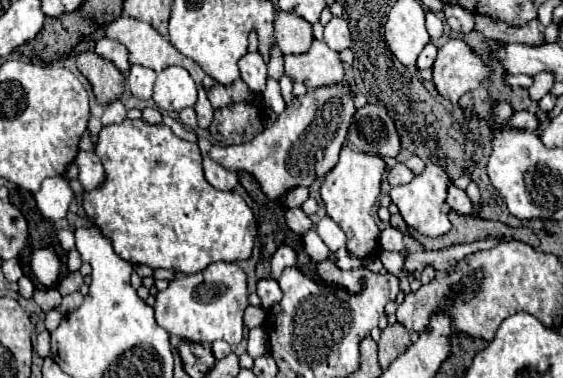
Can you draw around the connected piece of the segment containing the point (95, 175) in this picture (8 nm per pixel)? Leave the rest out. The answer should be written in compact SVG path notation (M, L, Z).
M79 151L75 157L79 165L79 181L87 191L99 189L105 183L105 169L101 159L91 151Z

